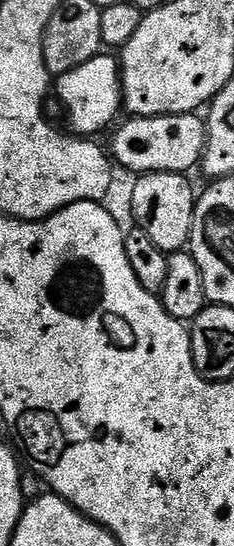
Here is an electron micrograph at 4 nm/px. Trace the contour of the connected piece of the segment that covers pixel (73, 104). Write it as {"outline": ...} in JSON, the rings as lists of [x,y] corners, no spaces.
{"outline":[[[99,54],[88,58],[88,62],[76,66],[76,70],[68,70],[63,76],[57,77],[53,81],[52,92],[53,95],[58,95],[59,102],[66,107],[66,112],[74,123],[73,131],[82,138],[97,137],[97,132],[104,131],[106,127],[109,129],[119,119],[118,112],[123,111],[122,65],[119,57],[114,54]]]}

